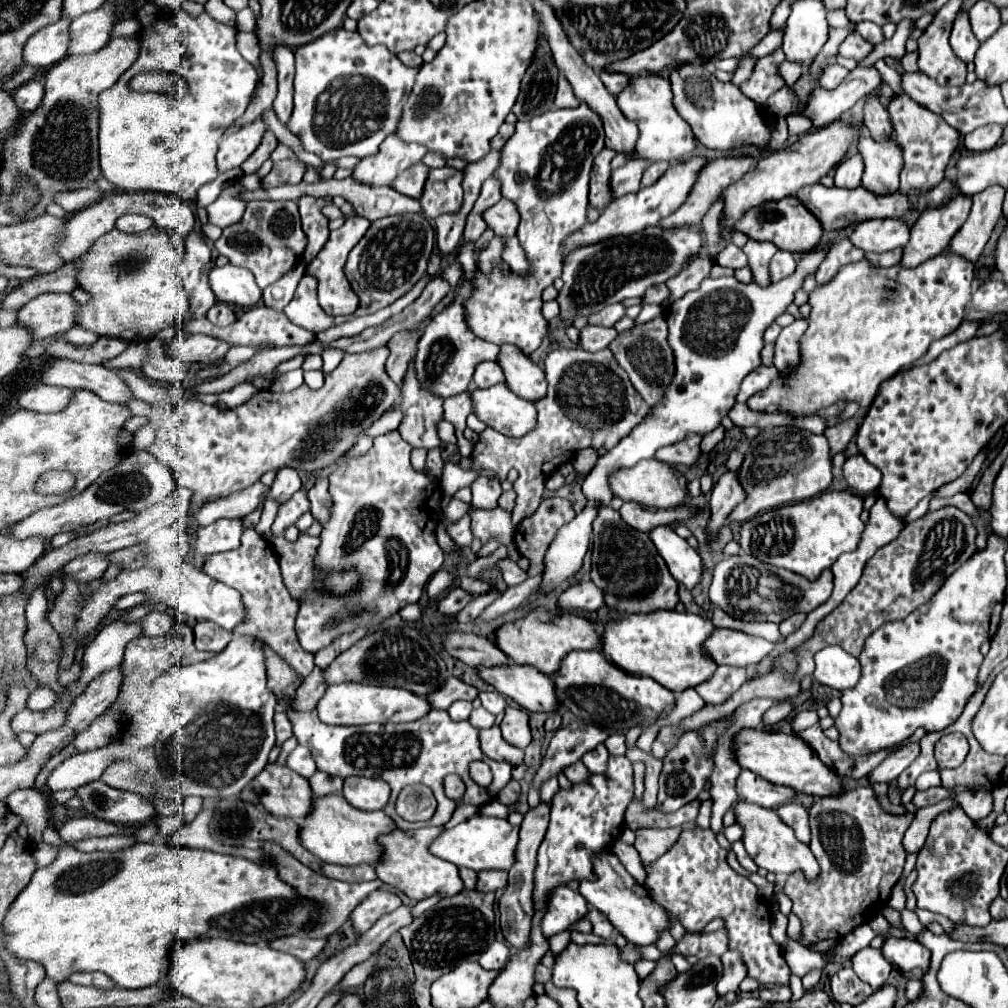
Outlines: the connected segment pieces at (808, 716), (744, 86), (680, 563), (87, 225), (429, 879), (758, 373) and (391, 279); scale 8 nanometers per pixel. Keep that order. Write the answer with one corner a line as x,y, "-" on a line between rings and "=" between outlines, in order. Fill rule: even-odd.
807,709
807,711
799,711
799,713
795,715
795,719
793,719
793,731
799,733
799,731
803,731
803,729
815,725
815,723
819,723
819,715
817,715
817,711
811,711
811,709
=
781,47
761,59
757,59
753,73
747,81
743,81
739,85
739,89
753,99
757,105
763,105
769,95
773,95
775,91
779,91
783,87
783,77
779,75
779,65
785,61
785,53
781,51
=
671,525
655,527
649,537
655,543
659,555
665,559
671,575
687,589
693,589
699,583
703,571
703,559
699,553
685,539
681,539
=
105,193
101,201
73,213
65,221
65,237
59,243
59,255
67,263
81,257
101,235
115,229
115,223
125,213
143,213
151,217
155,227
167,229
169,225
195,225
195,213
189,203
171,195
171,193
-
99,229
99,231
97,231
=
423,827
417,831
393,831
389,835
381,837
381,845
385,847
385,859
375,867
379,879
405,893
409,899
413,901
421,901
427,899
431,895
441,895
441,897
453,897
457,893
463,891
463,881
459,877
459,869
457,865
441,859
441,857
433,857
429,851
429,845
433,843
433,839
443,831
443,827
=
759,365
757,369
753,369
741,383
741,389
737,393
737,401
745,403
751,395
755,395
757,391
763,391
769,387
769,383
773,381
773,377
777,375
779,371
771,365
771,367
765,367
765,365
=
421,213
393,215
387,219
373,221
363,239
349,253
345,271
347,279
353,285
353,291
359,293
359,309
353,313
353,319
359,315
375,313
399,297
403,297
427,269
427,261
433,253
435,231

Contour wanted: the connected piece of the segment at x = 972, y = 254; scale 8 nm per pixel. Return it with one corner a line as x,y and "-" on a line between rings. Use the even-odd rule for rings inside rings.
993,185
993,187
973,195
971,213
969,213
965,225
961,225
957,235
953,235
953,239
949,241
947,251
965,257
971,263
977,263
979,255
983,253
985,243
989,241
989,237
1001,217
1003,197
1005,197
1005,189
999,185

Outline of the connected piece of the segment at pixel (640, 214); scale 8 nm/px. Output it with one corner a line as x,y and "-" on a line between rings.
693,157
687,163
681,165
673,165
669,167
669,171
651,187
641,187
637,193
613,199
613,203
609,203
609,207
605,207
605,211
601,213
601,217
593,223
587,223
581,231
575,231
573,235
569,235
569,239
565,239
565,247
563,247
563,257
569,251
575,251
577,247
587,247
593,243
601,243
605,239
611,237
619,237
619,235
633,235
637,231
643,231
645,227
657,225
663,217
671,215
673,211
677,211
677,207
681,207
681,203
687,199
699,169
707,163
705,157

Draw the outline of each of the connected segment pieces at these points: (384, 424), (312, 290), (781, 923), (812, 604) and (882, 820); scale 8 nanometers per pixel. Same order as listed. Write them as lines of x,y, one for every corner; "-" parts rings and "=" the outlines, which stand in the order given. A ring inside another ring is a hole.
391,409
391,411
387,411
387,413
383,413
371,427
363,429
359,435
361,435
361,437
371,437
371,439
375,439
377,435
383,435
383,433
389,433
389,431
397,429
397,427
399,427
399,421
401,421
401,411
399,411
399,409
=
305,275
297,287
293,301
283,309
285,315
291,319
291,323
311,333
319,333
347,321
345,317
329,317
321,309
317,299
317,287
318,280
311,275
=
777,913
773,917
773,925
771,925
771,935
773,939
783,945
787,941
787,917
783,913
=
725,557
723,561
717,563
715,567
715,575
713,575
713,583
711,583
711,589
709,589
709,599
721,607
725,613
741,619
741,621
771,621
771,623
781,623
783,619
791,617
793,613
811,613
813,609
817,609
821,603
825,603
829,597
831,597
831,591
833,591
833,573
831,569
825,569
819,579
815,581
809,581
793,571
787,571
787,569
779,569
779,567
769,567
769,565
763,565
759,561
749,561
751,565
745,565
743,563
737,563
733,565
733,557
-
767,571
773,571
777,577
779,577
779,583
777,583
777,589
773,589
771,593
757,593
757,581
759,581
759,575
=
871,787
851,789
837,797
819,797
809,809
809,827
811,841
809,847
821,865
821,877
817,883
807,883
799,873
789,875
783,883
785,893
793,901
793,913
801,919
801,937
799,943
803,947
817,945
825,939
839,939
851,933
855,927
871,921
879,911
887,905
891,889
899,881
905,865
907,851
903,849
903,835
911,825
915,813
893,815
885,811

